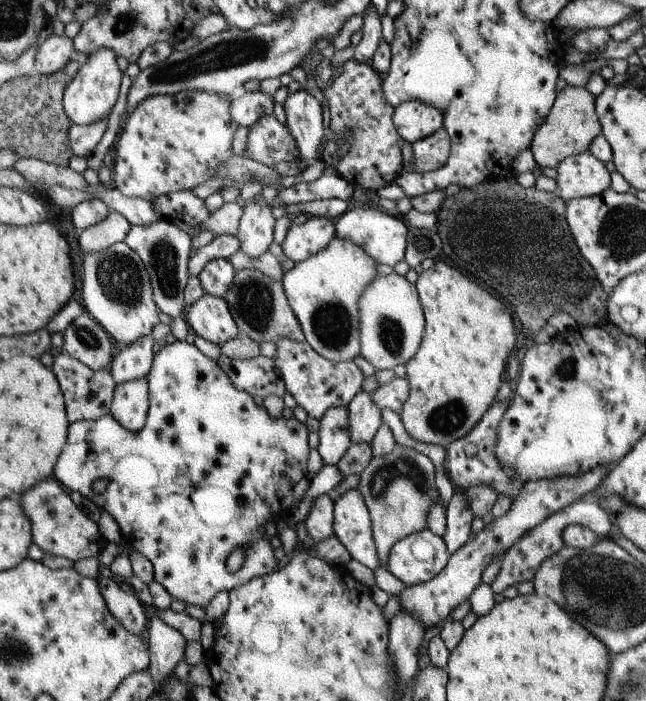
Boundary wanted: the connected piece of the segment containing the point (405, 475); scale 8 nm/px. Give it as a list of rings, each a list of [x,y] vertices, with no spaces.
[[[398,443],[393,445],[391,452],[369,461],[355,489],[361,493],[367,507],[376,555],[383,567],[387,553],[395,542],[426,528],[427,509],[439,500],[433,482],[433,464],[429,457]]]

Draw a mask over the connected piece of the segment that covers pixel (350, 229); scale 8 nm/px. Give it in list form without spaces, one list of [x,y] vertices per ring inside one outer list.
[[[350,205],[334,223],[335,235],[360,246],[376,264],[387,264],[391,267],[400,260],[404,260],[407,229],[399,215],[388,215],[375,208],[359,208],[354,205]]]

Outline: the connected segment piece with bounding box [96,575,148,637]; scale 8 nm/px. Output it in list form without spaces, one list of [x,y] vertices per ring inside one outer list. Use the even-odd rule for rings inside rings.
[[[96,577],[98,589],[111,616],[129,633],[143,636],[147,626],[147,614],[133,592],[124,592],[111,577]]]

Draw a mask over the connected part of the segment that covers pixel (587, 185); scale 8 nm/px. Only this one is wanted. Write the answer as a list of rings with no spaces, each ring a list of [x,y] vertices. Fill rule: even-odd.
[[[588,150],[571,155],[556,166],[557,194],[565,201],[601,194],[609,187],[609,172]]]

